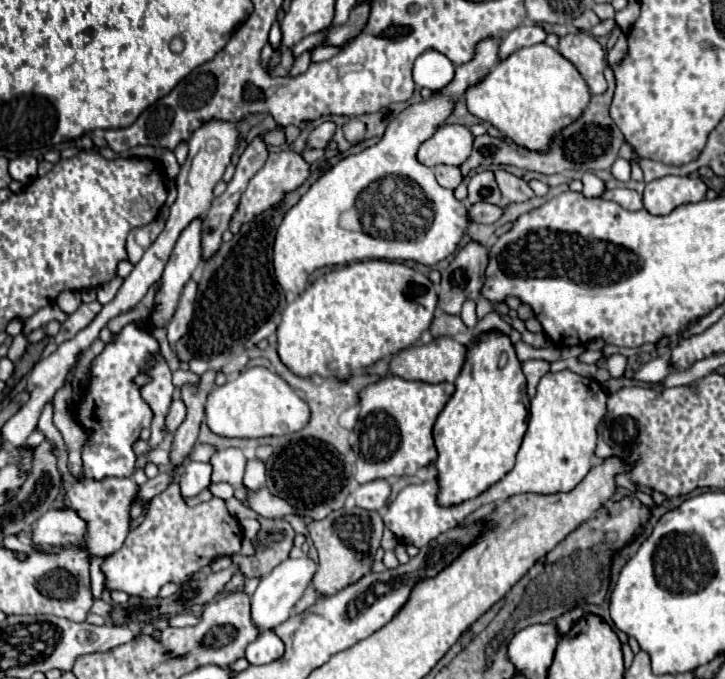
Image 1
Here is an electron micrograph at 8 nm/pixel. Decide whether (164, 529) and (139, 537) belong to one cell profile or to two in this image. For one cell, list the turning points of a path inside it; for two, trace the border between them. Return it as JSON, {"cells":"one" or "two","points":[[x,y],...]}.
{"cells":"one","points":[[151,539]]}

